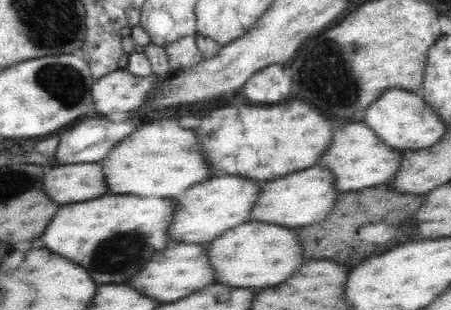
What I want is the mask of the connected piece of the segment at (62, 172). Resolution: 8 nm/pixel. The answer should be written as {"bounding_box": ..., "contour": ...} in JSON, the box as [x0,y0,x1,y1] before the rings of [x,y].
{"bounding_box":[44,163,107,205],"contour":[[[101,163],[59,165],[44,171],[44,190],[57,205],[84,202],[107,193]]]}

